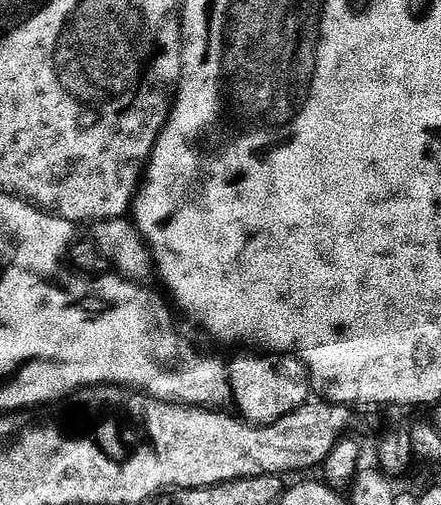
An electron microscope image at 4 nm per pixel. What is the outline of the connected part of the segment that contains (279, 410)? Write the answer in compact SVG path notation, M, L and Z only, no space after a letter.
M261 353L241 355L230 364L227 374L231 380L231 393L237 397L240 414L254 427L266 427L295 409L310 402L311 372L293 353Z

